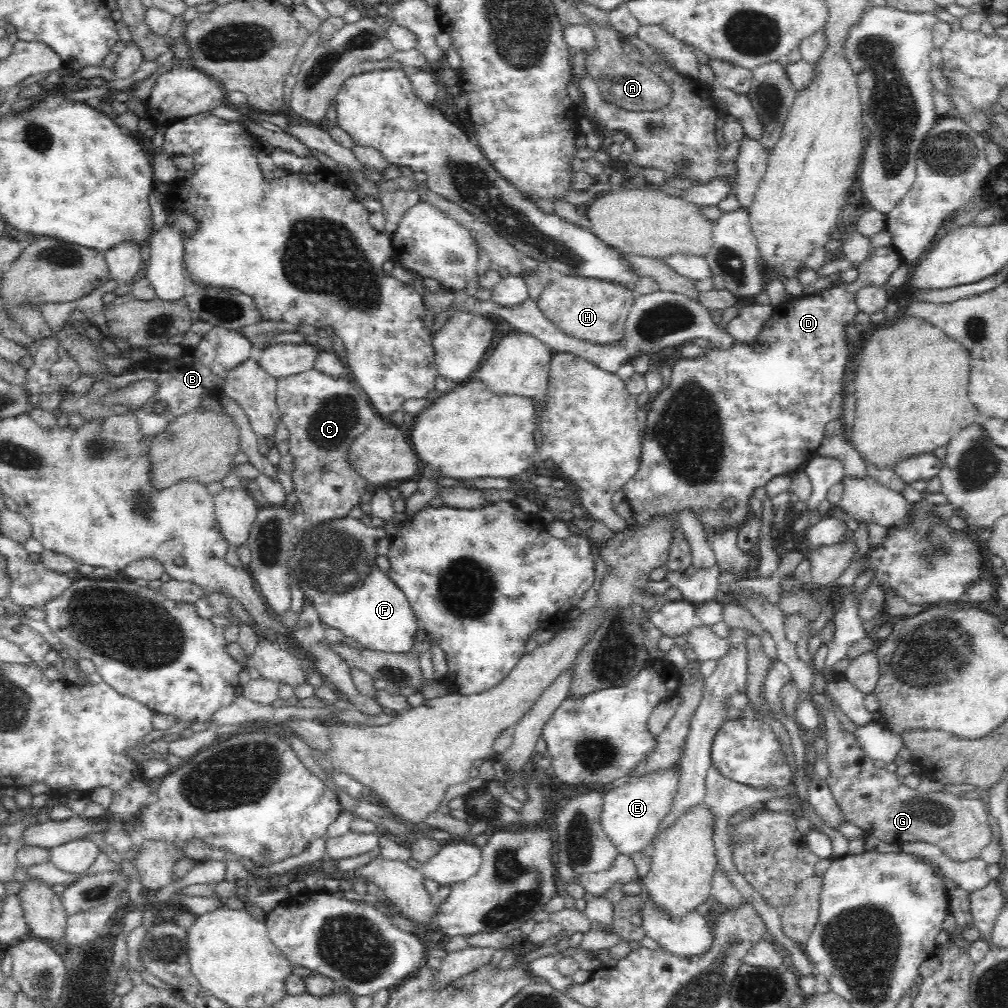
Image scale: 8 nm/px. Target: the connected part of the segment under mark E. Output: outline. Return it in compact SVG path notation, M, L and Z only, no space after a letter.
M678 764L669 769L655 770L641 780L604 790L600 823L606 837L620 856L631 857L651 844L661 821L670 813L670 804L676 794L680 776Z

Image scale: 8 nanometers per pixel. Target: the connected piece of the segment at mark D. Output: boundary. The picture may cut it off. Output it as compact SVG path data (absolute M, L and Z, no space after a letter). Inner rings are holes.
M895 246L878 247L870 250L868 258L864 258L856 268L859 271L858 278L851 283L836 283L831 288L816 294L808 296L800 296L792 298L782 305L778 305L773 309L770 318L764 322L762 331L754 345L746 345L744 343L736 343L730 349L716 349L715 347L706 351L705 354L697 358L680 358L676 364L666 372L667 382L661 393L648 405L648 422L645 429L645 435L642 443L640 467L634 479L631 479L624 487L625 500L633 508L635 512L635 522L638 524L646 524L650 518L665 514L669 518L676 518L682 508L691 508L696 514L701 516L707 532L714 532L714 528L718 526L737 526L742 524L748 518L751 512L748 500L752 497L754 488L758 486L766 486L770 480L776 476L796 475L808 465L817 454L817 450L824 439L824 426L830 420L840 419L843 414L844 394L844 374L846 374L846 366L850 362L850 352L848 350L848 339L846 330L850 325L854 324L856 315L859 313L857 309L856 297L858 291L867 286L881 287L896 268L904 261ZM756 346L766 346L760 354L756 351Z

